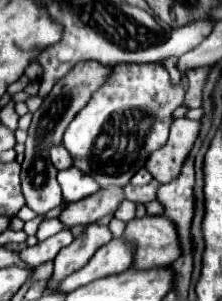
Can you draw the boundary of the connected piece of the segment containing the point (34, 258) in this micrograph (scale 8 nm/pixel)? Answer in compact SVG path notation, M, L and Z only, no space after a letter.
M59 231L57 235L45 239L45 241L39 241L39 243L33 245L33 247L21 249L21 251L19 251L19 257L21 257L21 261L25 261L31 269L37 269L39 265L43 265L43 263L47 263L47 261L53 261L55 255L59 253L59 249L67 247L71 241L73 241L71 231Z

